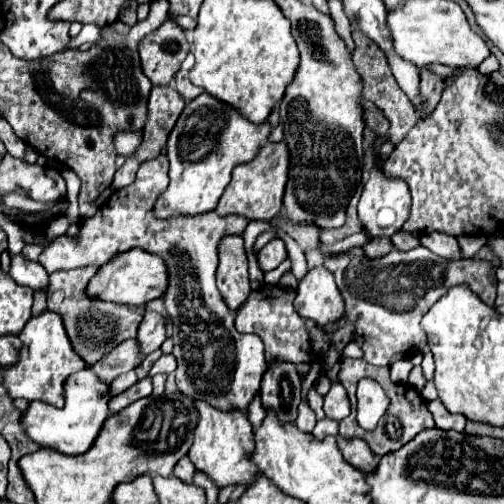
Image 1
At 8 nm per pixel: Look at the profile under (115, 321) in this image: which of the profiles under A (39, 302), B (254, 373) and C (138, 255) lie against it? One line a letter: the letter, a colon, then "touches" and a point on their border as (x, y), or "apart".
A: touches (46, 299)
B: touches (73, 267)
C: touches (104, 300)

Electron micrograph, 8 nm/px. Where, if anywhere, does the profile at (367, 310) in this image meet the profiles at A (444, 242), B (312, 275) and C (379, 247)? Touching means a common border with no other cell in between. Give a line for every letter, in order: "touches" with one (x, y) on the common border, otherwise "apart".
A: touches (439, 255)
B: touches (337, 288)
C: touches (376, 256)

